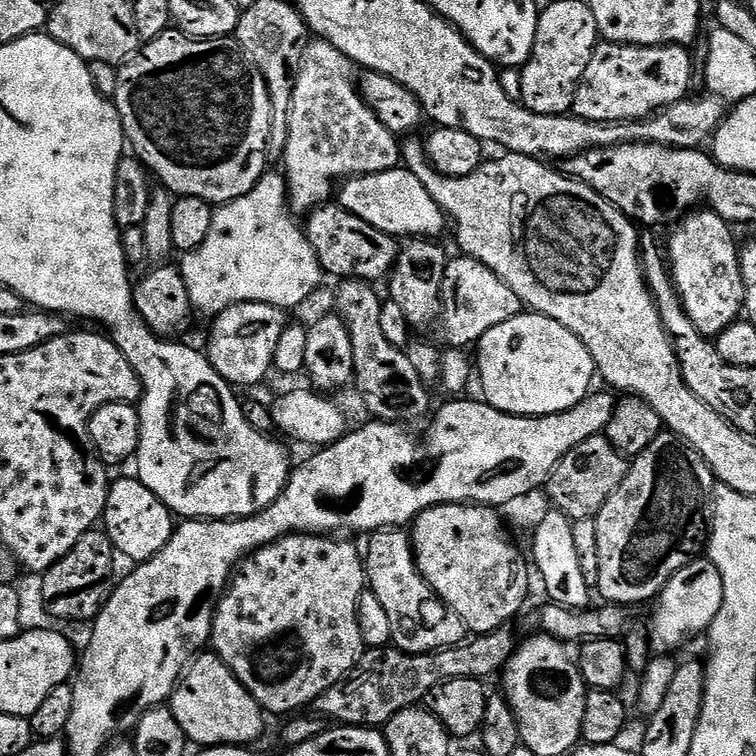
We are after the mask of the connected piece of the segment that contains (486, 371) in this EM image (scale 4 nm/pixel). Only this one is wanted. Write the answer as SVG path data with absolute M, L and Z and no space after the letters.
M531 310L521 311L519 316L486 330L475 352L474 368L478 380L480 376L483 399L490 407L509 412L511 416L549 416L570 410L593 391L592 379L595 381L598 376L590 350L586 350L575 334L566 330L562 322Z

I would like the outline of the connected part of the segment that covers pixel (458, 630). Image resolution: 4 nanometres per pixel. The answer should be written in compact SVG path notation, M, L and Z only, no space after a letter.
M381 530L371 533L367 540L366 584L376 595L378 602L382 602L382 610L386 610L386 615L390 618L392 644L404 652L410 653L440 652L444 648L453 648L455 644L461 644L466 639L466 629L462 618L458 618L458 614L454 614L454 610L450 610L436 597L436 591L425 582L422 574L416 569L415 559L408 555L412 551L409 533L404 530Z

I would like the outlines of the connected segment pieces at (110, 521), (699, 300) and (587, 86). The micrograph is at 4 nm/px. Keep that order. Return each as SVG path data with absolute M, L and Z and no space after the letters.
M131 479L111 481L102 528L112 539L113 549L121 557L129 556L132 562L143 562L164 549L174 531L174 516L141 480Z
M696 210L685 215L672 230L672 241L666 244L666 260L676 292L684 303L684 313L701 334L718 337L744 312L740 254L732 237L733 225L714 211Z
M597 43L574 94L571 115L599 124L620 124L623 120L645 120L653 112L685 99L692 84L694 60L687 47L667 44L651 48L633 44Z

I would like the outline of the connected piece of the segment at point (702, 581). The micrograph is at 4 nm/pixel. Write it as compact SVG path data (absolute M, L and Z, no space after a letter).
M707 558L691 560L666 582L655 601L656 613L650 617L651 647L657 653L668 654L691 636L707 633L718 610L722 610L722 574Z

